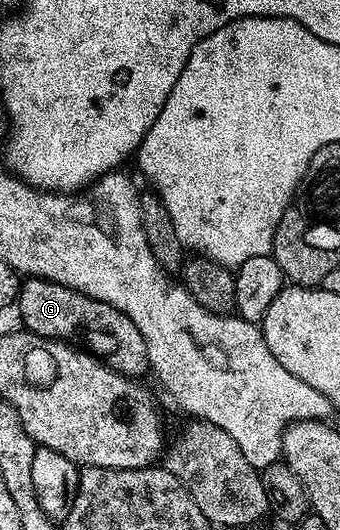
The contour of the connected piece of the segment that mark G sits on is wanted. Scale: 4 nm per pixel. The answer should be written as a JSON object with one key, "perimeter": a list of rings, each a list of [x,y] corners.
{"perimeter":[[[27,277],[19,286],[18,309],[23,320],[22,328],[26,332],[48,337],[50,341],[68,343],[74,342],[74,337],[80,337],[90,352],[123,377],[139,379],[151,368],[149,351],[145,347],[145,339],[141,339],[141,331],[137,331],[129,315],[117,311],[117,307],[109,307],[109,303],[101,303],[44,277]]]}

